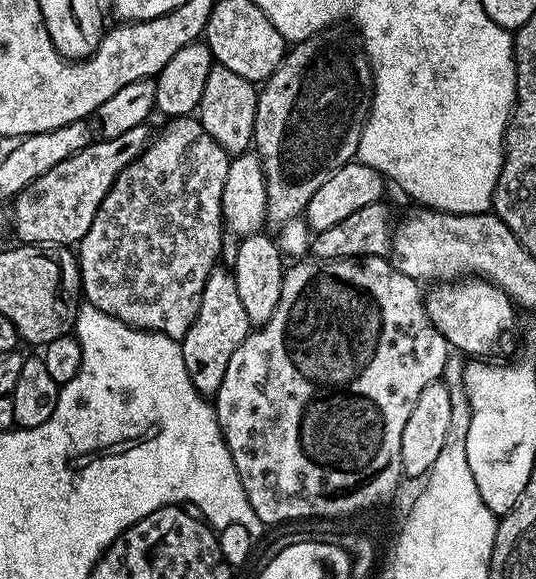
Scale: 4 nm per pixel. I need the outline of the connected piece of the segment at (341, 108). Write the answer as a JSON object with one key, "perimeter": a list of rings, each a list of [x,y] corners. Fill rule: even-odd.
{"perimeter":[[[335,25],[315,31],[312,37],[293,44],[282,56],[276,73],[261,84],[254,118],[253,146],[262,163],[266,182],[266,221],[271,228],[280,229],[285,223],[299,218],[308,201],[312,201],[312,193],[316,193],[316,189],[320,189],[336,169],[357,156],[362,126],[370,115],[373,93],[369,57],[361,38],[349,26]]]}

